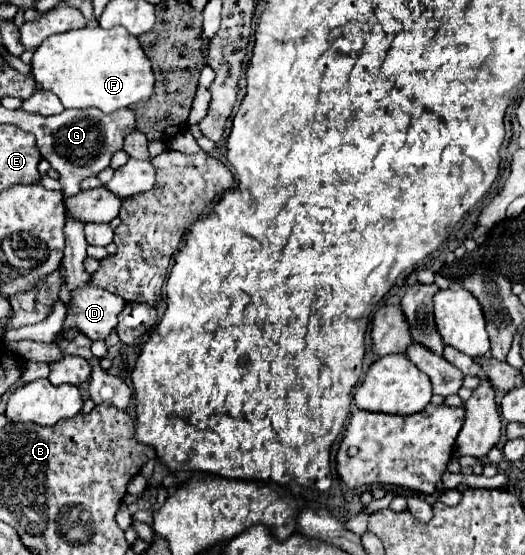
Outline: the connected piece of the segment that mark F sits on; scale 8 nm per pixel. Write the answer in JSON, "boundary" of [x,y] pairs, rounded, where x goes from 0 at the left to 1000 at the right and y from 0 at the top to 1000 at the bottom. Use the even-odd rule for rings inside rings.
{"boundary":[[[162,47],[112,65],[93,65],[67,90],[59,126],[70,155],[109,169],[124,195],[189,195],[200,205],[284,180],[295,159],[295,133],[284,105],[265,72],[234,47],[211,54]]]}

